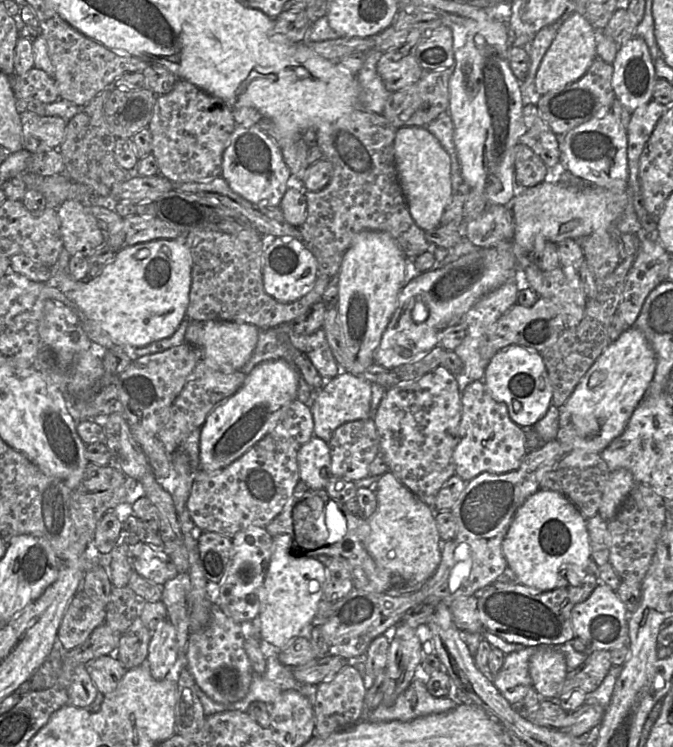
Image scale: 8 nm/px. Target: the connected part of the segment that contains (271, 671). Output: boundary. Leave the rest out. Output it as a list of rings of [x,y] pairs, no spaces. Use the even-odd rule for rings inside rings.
[[[275,647],[265,649],[266,669],[263,674],[254,672],[247,695],[234,703],[223,704],[210,699],[198,686],[197,694],[204,709],[204,714],[210,715],[224,711],[247,712],[249,705],[255,701],[262,701],[270,707],[278,696],[287,690],[296,690],[307,697],[312,704],[316,694],[316,686],[303,684],[293,675],[293,668],[283,665],[278,659],[278,650]]]

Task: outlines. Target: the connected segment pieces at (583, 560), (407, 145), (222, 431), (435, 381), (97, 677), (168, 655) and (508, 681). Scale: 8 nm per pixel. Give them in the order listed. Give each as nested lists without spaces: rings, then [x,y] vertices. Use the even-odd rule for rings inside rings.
[[[540,488],[529,496],[515,513],[502,541],[502,552],[506,558],[510,574],[517,582],[540,591],[550,591],[561,587],[568,584],[564,575],[566,569],[572,570],[574,566],[584,571],[588,569],[591,546],[587,519],[563,493]]]
[[[402,127],[396,131],[394,155],[399,182],[413,220],[424,231],[437,228],[453,193],[448,153],[426,127]]]
[[[270,360],[258,364],[242,387],[207,416],[200,430],[200,468],[219,471],[241,457],[277,424],[283,411],[297,399],[299,374],[285,360]]]
[[[442,365],[414,382],[387,389],[373,416],[389,472],[431,509],[442,485],[455,474],[453,452],[461,416],[456,377]]]
[[[114,655],[93,659],[86,667],[96,688],[103,695],[115,691],[127,671]]]
[[[166,619],[152,632],[146,661],[155,680],[163,680],[179,657],[176,630]]]
[[[487,630],[483,633],[461,633],[461,637],[467,644],[472,656],[476,654],[482,638],[506,655],[501,669],[490,679],[512,706],[521,707],[527,692],[533,687],[529,672],[529,660],[537,651],[537,647],[508,643]]]

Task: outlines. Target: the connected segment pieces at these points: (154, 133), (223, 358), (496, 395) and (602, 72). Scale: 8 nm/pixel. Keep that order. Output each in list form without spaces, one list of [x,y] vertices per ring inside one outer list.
[[[177,79],[171,92],[157,96],[148,125],[158,173],[172,183],[212,181],[221,175],[223,153],[235,128],[232,109],[221,98]]]
[[[208,320],[203,322],[202,359],[207,364],[216,364],[220,369],[240,370],[250,359],[259,336],[259,329],[245,322]]]
[[[511,345],[497,352],[485,369],[483,381],[492,398],[505,403],[511,420],[522,428],[533,428],[552,404],[552,385],[542,355],[524,346]]]
[[[596,57],[581,78],[562,89],[541,95],[537,99],[536,107],[551,130],[556,135],[563,136],[577,126],[593,118],[600,118],[611,111],[616,99],[612,87],[612,75],[613,66]]]

